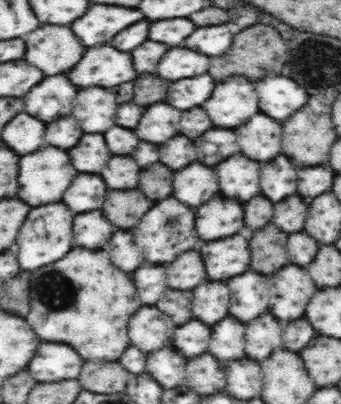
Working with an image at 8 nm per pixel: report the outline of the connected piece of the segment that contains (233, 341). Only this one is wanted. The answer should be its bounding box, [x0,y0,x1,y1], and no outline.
[209,317,245,361]

